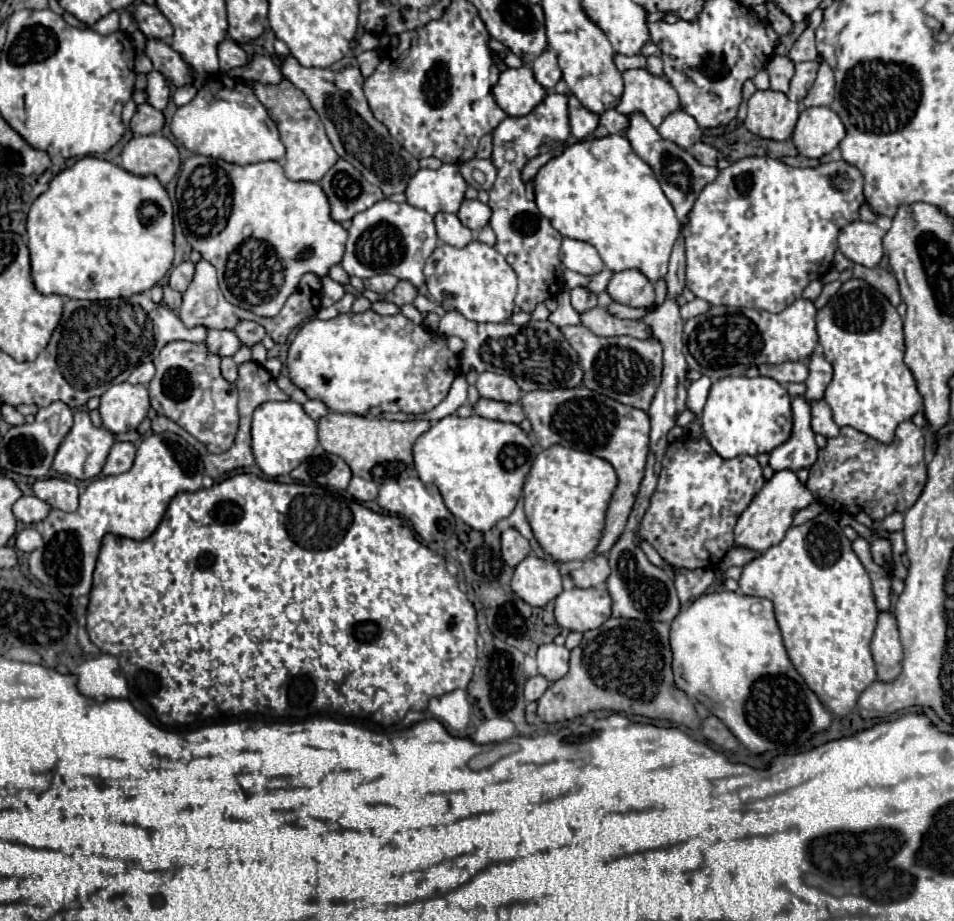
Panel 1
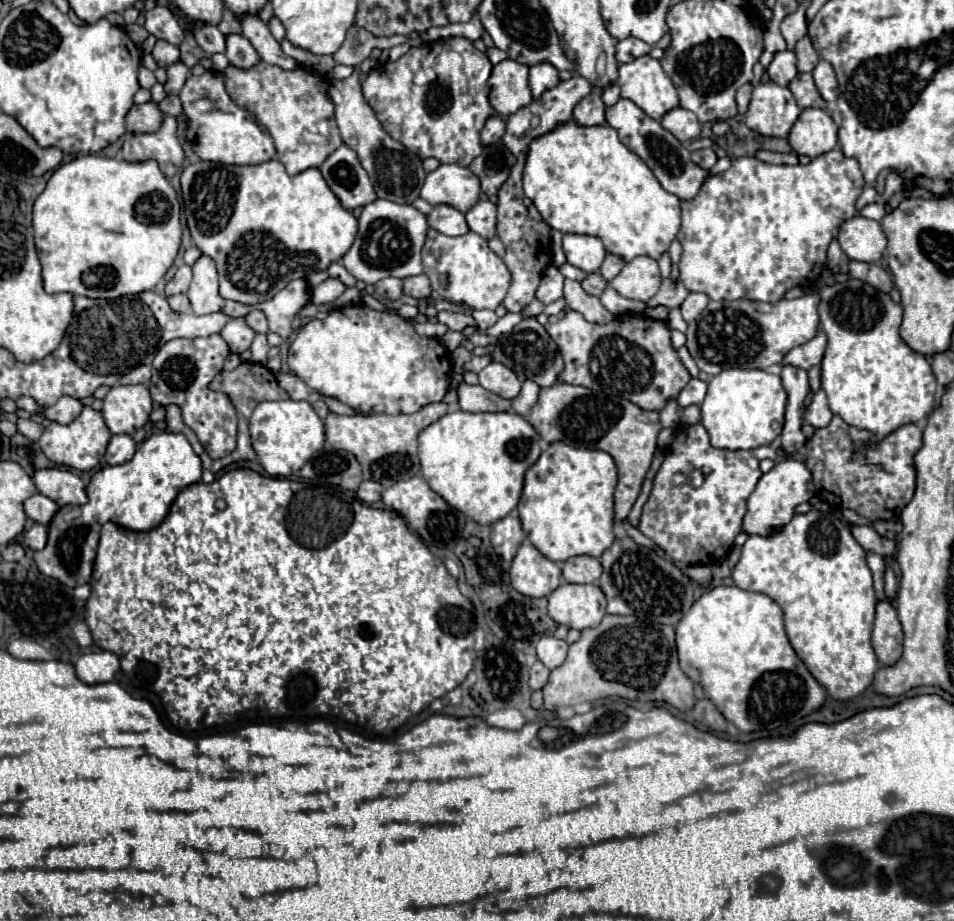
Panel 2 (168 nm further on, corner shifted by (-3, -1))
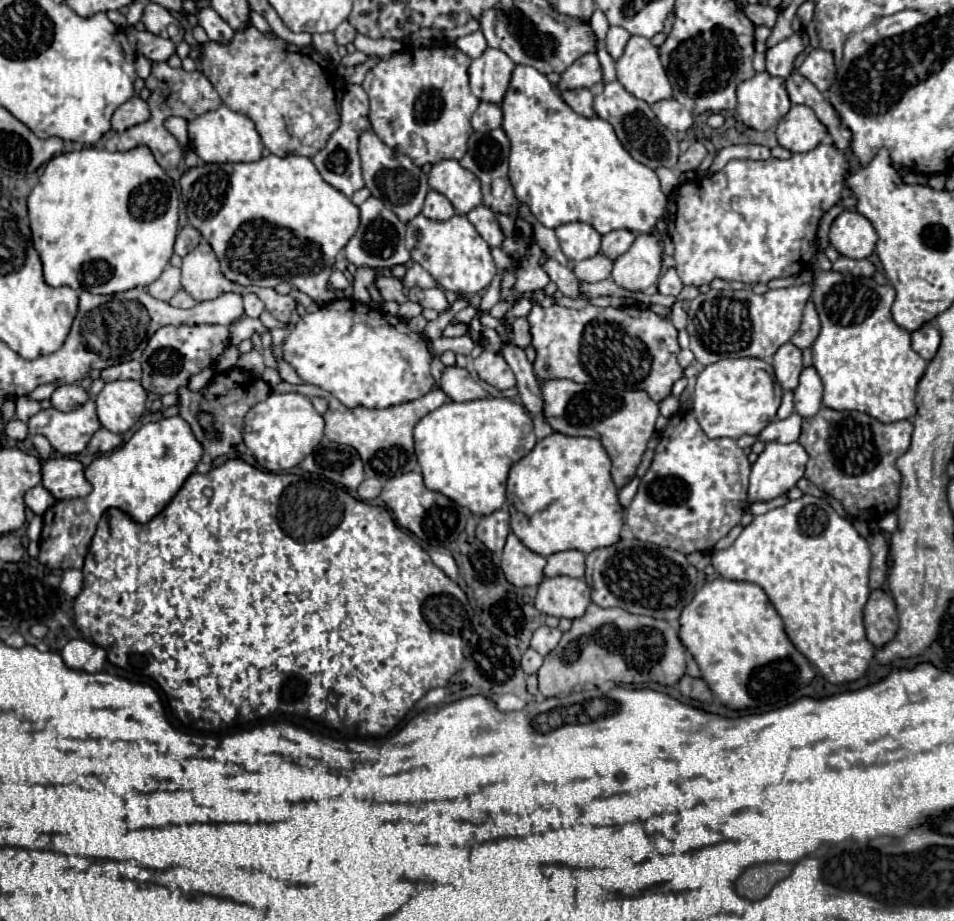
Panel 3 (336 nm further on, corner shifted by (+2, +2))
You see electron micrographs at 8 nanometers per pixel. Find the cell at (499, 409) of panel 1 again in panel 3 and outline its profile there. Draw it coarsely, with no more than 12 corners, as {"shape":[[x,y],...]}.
{"shape":[[446,366],[440,388],[454,402],[486,398],[486,386],[466,368]]}

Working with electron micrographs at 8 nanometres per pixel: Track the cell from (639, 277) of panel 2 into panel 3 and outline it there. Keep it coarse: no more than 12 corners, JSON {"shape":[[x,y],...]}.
{"shape":[[638,234],[616,258],[612,278],[644,292],[662,270],[662,244]]}

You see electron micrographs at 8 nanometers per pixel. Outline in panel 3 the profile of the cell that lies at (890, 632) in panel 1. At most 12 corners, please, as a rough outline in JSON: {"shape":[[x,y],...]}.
{"shape":[[886,590],[864,606],[868,640],[878,648],[896,636],[896,604]]}

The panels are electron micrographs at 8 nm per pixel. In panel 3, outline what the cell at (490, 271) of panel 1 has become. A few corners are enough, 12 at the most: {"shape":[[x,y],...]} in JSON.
{"shape":[[418,214],[406,246],[444,290],[478,294],[498,272],[466,216]]}

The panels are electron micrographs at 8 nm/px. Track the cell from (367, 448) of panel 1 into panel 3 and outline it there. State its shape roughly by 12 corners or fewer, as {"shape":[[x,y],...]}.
{"shape":[[448,396],[382,410],[328,398],[324,434],[358,450],[366,476],[416,470],[412,430]]}

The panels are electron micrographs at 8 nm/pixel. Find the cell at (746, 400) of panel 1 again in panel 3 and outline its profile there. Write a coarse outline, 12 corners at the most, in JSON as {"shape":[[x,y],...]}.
{"shape":[[724,358],[694,386],[708,438],[756,436],[780,402],[762,358]]}

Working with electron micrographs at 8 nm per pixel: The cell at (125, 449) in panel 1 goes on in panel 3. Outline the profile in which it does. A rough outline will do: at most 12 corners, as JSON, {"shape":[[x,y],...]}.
{"shape":[[100,428],[90,438],[86,450],[104,454],[122,444],[118,434]]}

